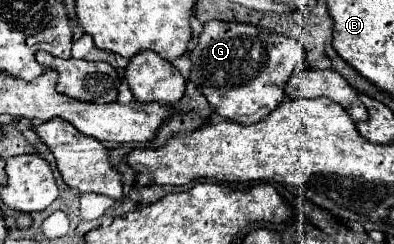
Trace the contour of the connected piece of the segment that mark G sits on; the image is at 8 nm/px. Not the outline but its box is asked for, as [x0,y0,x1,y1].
[190,20,304,124]

